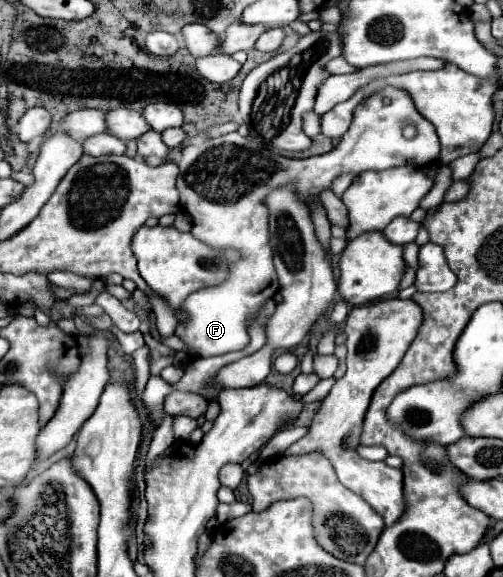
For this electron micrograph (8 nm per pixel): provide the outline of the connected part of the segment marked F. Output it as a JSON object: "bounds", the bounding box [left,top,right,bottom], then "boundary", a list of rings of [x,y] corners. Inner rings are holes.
{"bounds":[176,87,440,359],"boundary":[[[384,87],[382,91],[374,93],[370,99],[364,99],[354,109],[354,119],[350,123],[350,129],[346,131],[346,135],[342,135],[340,143],[332,151],[328,151],[320,157],[316,155],[316,157],[308,157],[308,159],[288,159],[288,157],[282,157],[282,155],[270,151],[268,147],[262,147],[260,143],[256,143],[248,137],[242,137],[240,133],[226,133],[226,135],[208,139],[200,145],[186,145],[182,149],[182,159],[178,163],[180,175],[178,175],[176,187],[180,191],[180,207],[184,211],[188,211],[188,215],[192,217],[192,235],[212,247],[220,247],[220,249],[234,247],[244,255],[238,263],[234,263],[230,277],[222,285],[200,289],[186,299],[184,311],[188,313],[188,323],[184,327],[176,327],[176,335],[188,345],[190,359],[222,355],[228,351],[244,349],[250,343],[250,337],[248,337],[250,319],[254,319],[264,309],[266,301],[278,293],[278,275],[276,275],[273,261],[274,250],[268,243],[270,209],[264,203],[266,195],[272,189],[278,189],[284,185],[294,185],[298,191],[298,197],[302,201],[306,201],[306,207],[310,207],[310,203],[320,203],[322,191],[332,189],[334,179],[338,179],[340,175],[360,173],[366,169],[390,169],[390,167],[398,167],[404,163],[428,167],[438,161],[438,153],[440,153],[440,143],[438,143],[434,125],[418,113],[410,95],[406,95],[406,91],[396,89],[396,87]],[[402,121],[410,121],[416,125],[418,133],[414,139],[402,137]]]}

